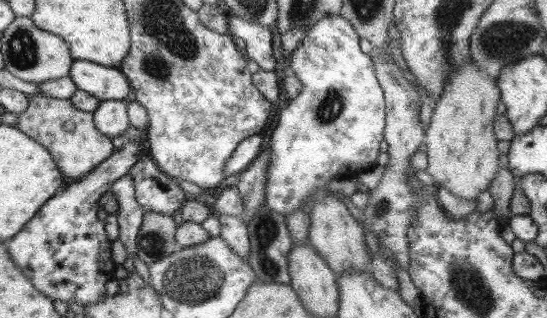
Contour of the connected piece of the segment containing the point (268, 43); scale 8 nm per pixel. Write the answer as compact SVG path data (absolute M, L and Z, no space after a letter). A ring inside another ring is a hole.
M228 16L228 32L233 38L242 38L247 58L255 61L261 70L275 71L277 61L273 57L273 32L269 26L261 26L254 20L247 22L241 16Z

